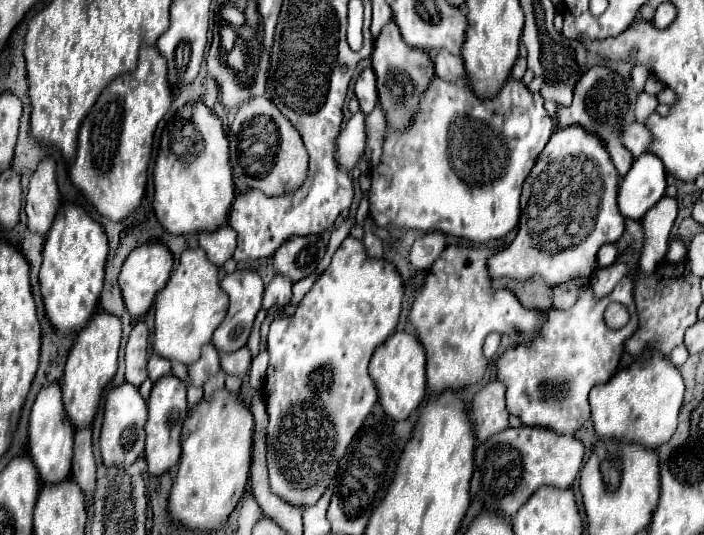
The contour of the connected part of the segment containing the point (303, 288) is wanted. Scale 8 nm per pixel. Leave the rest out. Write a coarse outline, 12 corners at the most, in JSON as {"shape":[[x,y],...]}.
{"shape":[[316,273],[308,275],[294,283],[292,305],[300,303],[300,299],[310,291],[314,281]]}

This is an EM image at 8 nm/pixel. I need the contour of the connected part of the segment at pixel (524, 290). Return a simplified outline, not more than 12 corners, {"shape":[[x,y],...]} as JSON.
{"shape":[[492,279],[528,307],[548,311],[550,283],[542,279]]}

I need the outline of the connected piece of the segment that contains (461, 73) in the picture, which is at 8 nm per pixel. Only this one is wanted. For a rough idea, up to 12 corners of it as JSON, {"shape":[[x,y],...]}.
{"shape":[[438,51],[436,77],[466,79],[460,55]]}

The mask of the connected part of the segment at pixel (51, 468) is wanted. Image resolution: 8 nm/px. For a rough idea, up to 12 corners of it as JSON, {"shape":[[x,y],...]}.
{"shape":[[58,383],[30,413],[30,459],[44,483],[70,477],[74,427]]}

